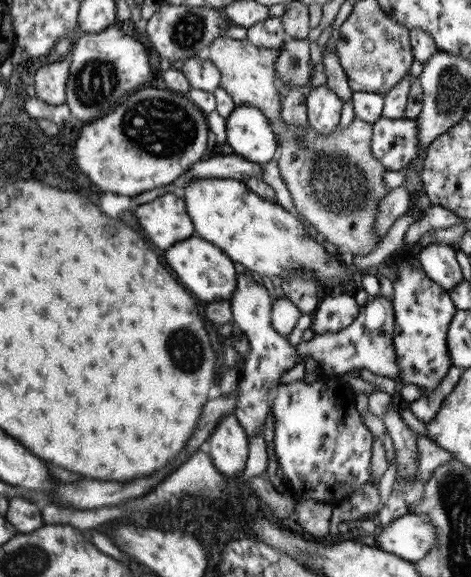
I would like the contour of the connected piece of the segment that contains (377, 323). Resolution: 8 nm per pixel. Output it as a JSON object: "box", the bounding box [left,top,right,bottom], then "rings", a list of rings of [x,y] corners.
{"box":[294,294,406,386],"rings":[[[382,294],[368,297],[366,304],[360,307],[358,315],[346,327],[335,333],[314,334],[309,342],[300,342],[294,350],[297,353],[295,364],[312,359],[322,373],[347,377],[354,369],[365,368],[378,376],[390,378],[400,386],[406,384],[396,365],[396,352],[392,343],[393,312],[391,300]]]}

